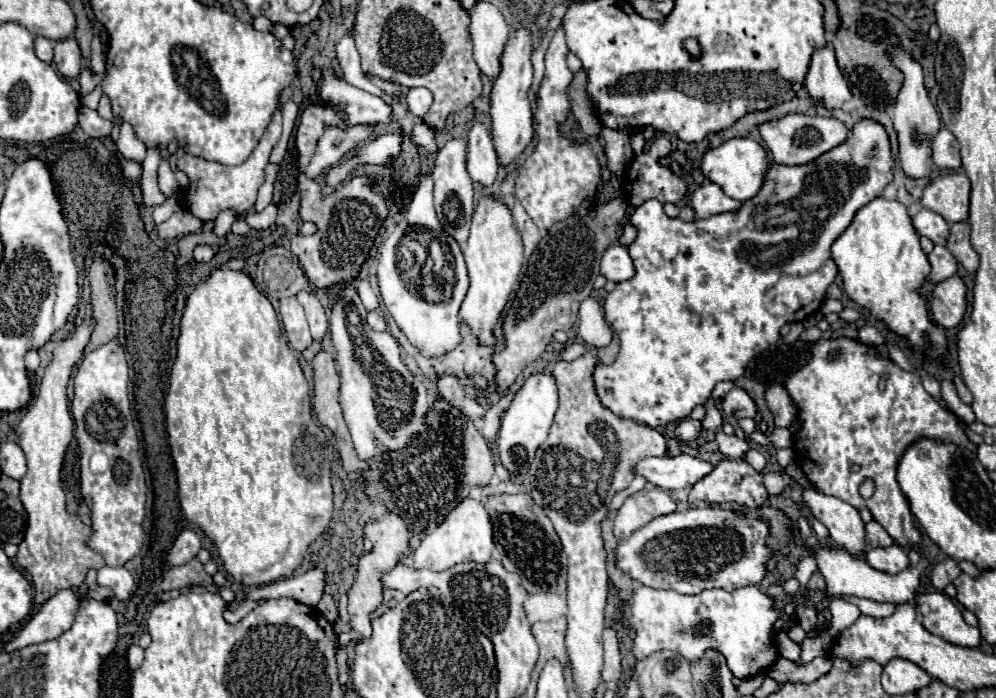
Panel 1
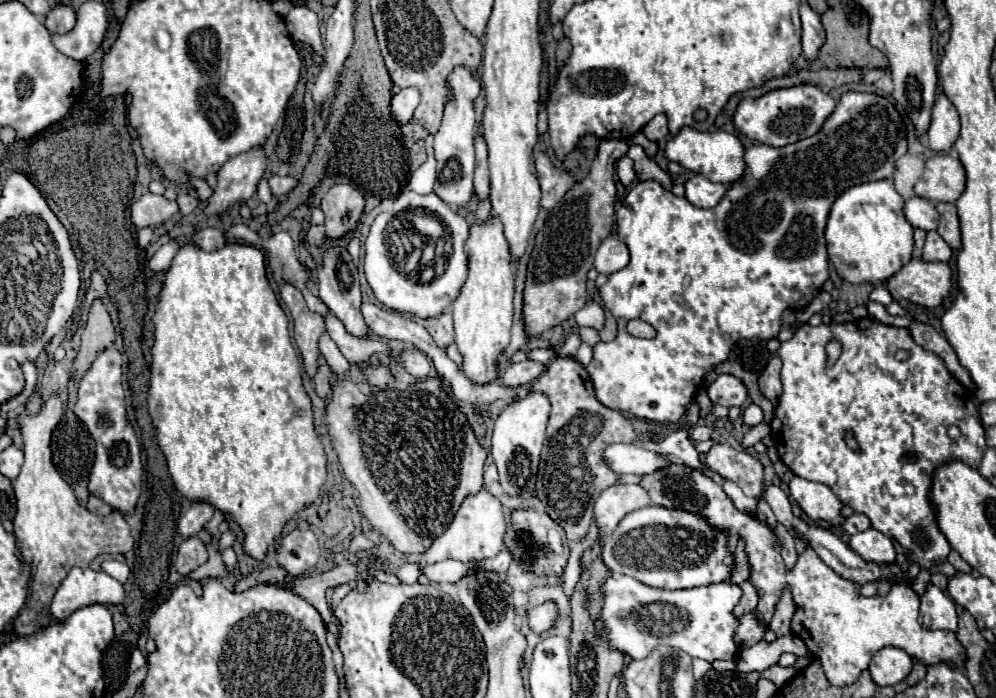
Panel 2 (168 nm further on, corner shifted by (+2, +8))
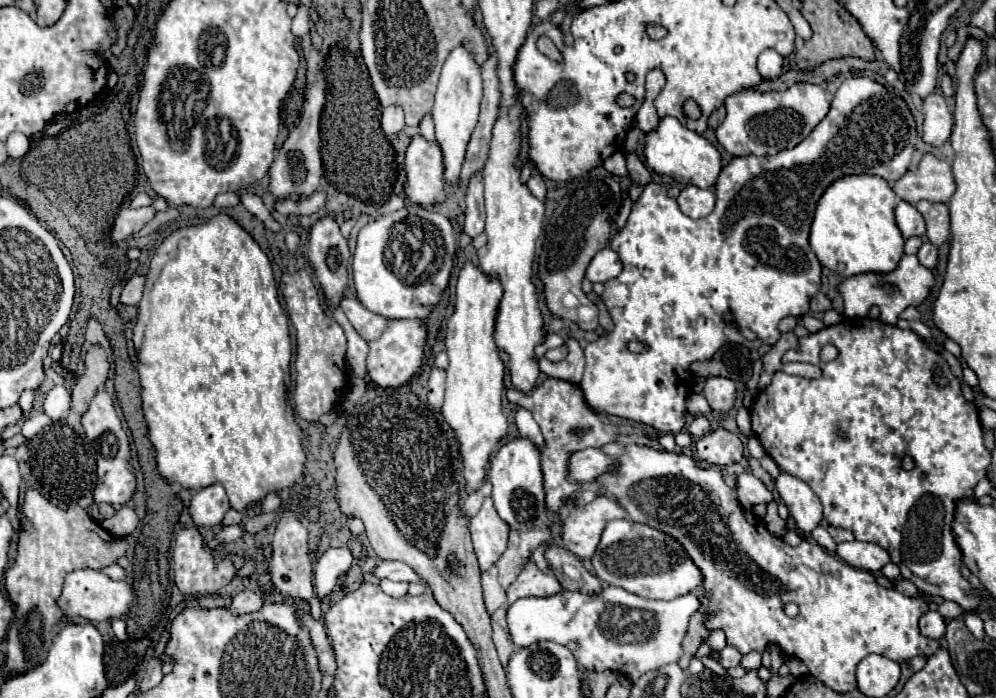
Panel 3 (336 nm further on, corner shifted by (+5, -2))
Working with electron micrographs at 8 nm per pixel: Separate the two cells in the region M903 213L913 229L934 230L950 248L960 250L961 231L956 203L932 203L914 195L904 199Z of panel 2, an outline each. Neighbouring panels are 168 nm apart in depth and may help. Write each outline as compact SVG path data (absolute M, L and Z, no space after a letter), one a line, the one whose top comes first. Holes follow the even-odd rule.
M917 195L906 198L904 199L903 213L913 229L937 231L940 216L931 201Z
M937 202L934 206L940 216L936 232L949 244L950 248L960 250L961 231L956 203Z

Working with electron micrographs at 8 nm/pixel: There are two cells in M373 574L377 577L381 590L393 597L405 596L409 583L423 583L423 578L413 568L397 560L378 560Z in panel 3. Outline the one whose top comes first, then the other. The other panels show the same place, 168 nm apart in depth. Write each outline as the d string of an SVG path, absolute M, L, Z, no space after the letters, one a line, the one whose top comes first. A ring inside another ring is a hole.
M378 560L378 564L376 568L374 568L373 574L377 577L378 580L387 579L408 583L423 583L423 578L421 578L413 568L404 562L397 560Z
M387 579L378 580L379 586L384 593L393 597L405 596L409 590L409 583Z

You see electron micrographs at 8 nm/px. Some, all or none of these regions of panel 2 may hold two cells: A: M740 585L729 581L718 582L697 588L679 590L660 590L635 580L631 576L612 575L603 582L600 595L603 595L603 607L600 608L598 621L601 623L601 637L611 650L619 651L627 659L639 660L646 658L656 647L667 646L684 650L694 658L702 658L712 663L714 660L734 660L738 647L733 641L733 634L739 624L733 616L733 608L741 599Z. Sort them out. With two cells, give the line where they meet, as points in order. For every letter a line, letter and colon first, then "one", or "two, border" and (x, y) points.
A: one

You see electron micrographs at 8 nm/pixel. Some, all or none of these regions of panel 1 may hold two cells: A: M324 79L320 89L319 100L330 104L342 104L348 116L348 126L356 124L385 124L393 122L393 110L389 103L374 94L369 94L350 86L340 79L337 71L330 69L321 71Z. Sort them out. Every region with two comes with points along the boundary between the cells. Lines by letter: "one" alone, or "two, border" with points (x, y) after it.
A: one

